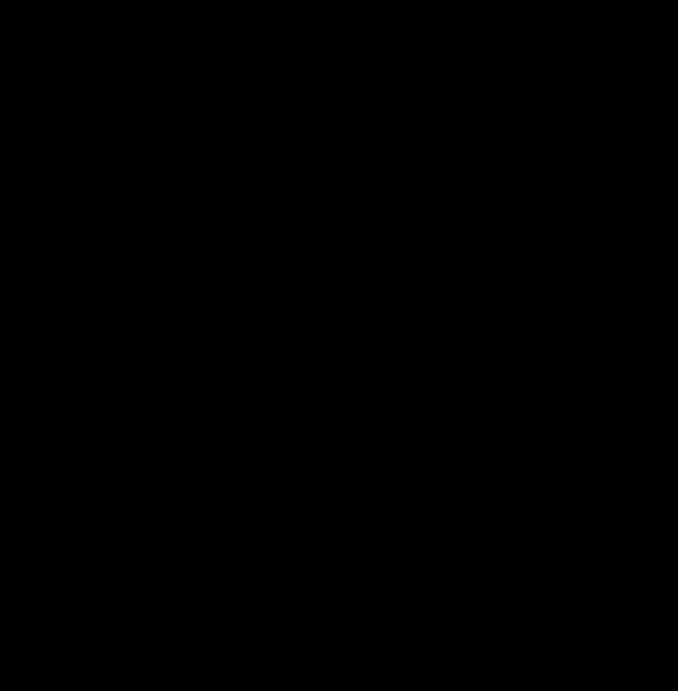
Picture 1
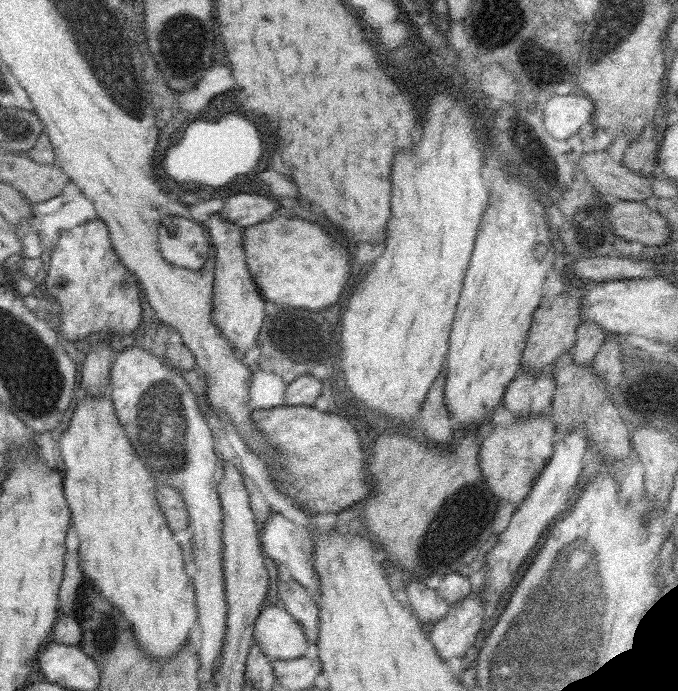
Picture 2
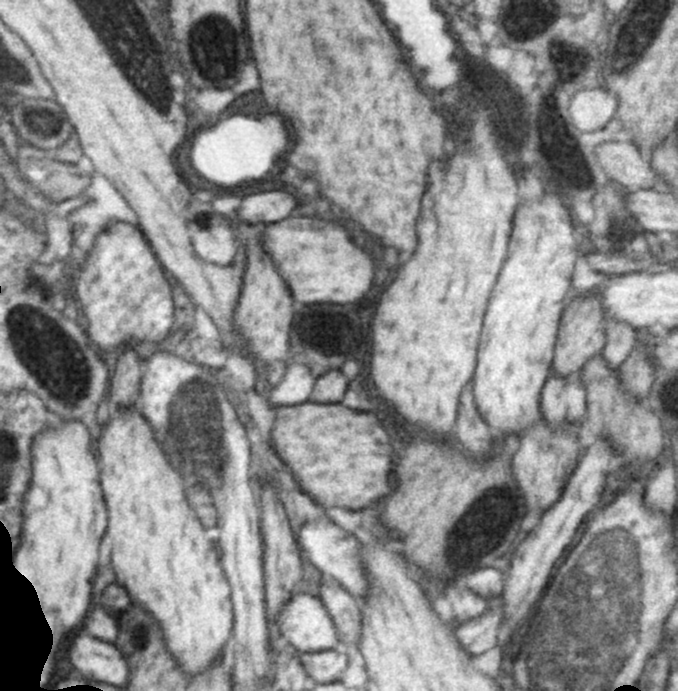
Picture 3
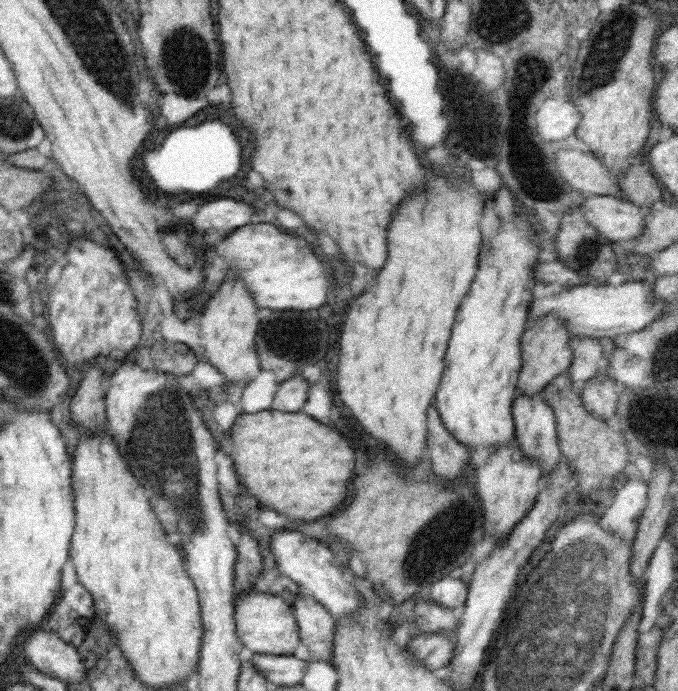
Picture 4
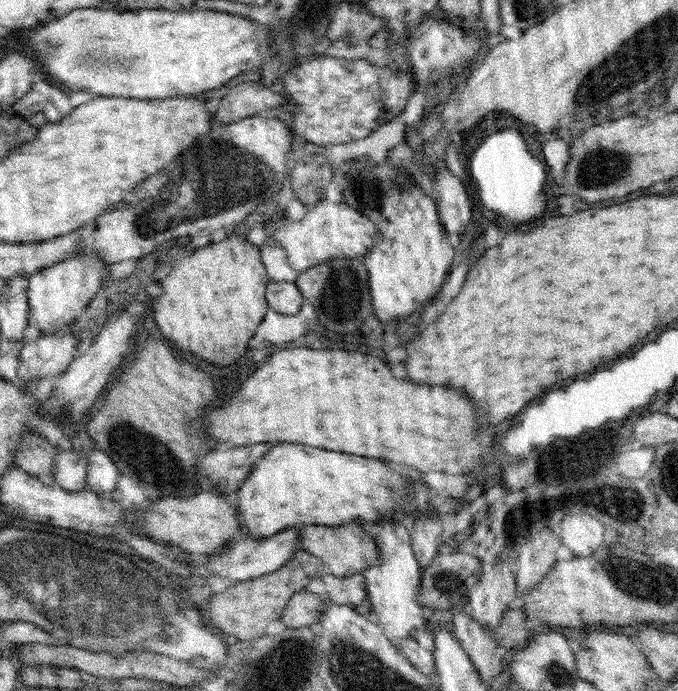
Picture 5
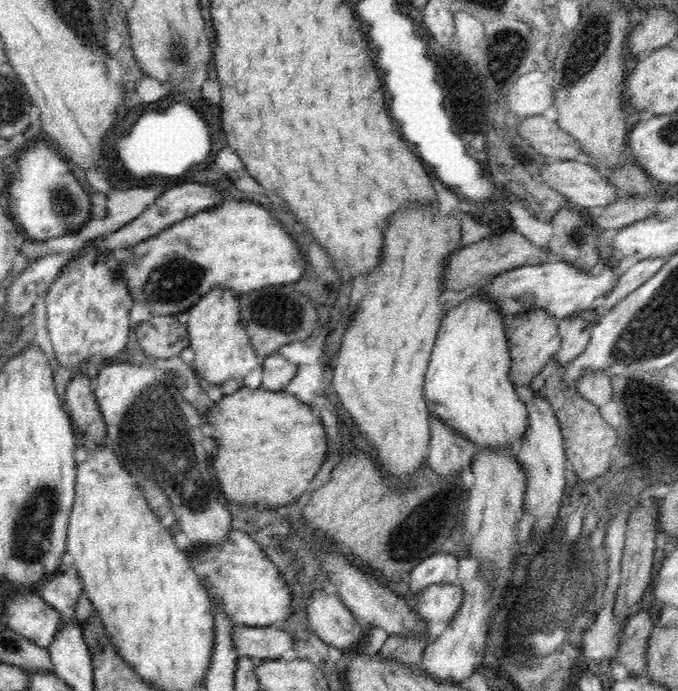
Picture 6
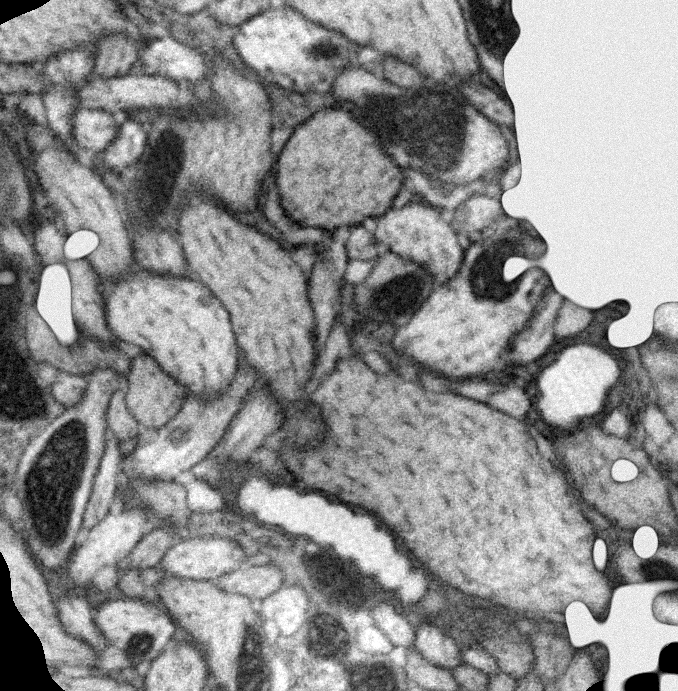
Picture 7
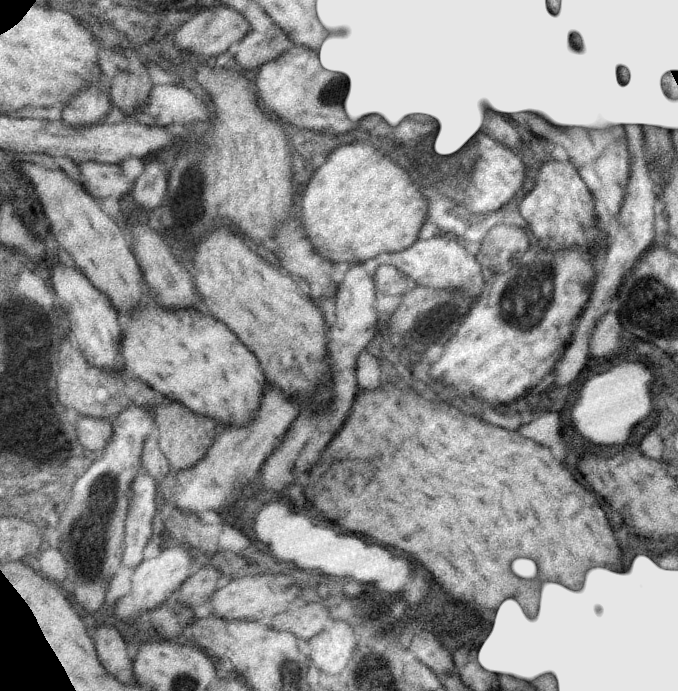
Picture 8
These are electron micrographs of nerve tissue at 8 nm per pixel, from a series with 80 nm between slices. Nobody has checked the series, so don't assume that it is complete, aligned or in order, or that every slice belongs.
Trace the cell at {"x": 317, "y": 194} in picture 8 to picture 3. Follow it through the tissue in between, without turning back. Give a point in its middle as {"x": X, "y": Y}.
{"x": 341, "y": 457}

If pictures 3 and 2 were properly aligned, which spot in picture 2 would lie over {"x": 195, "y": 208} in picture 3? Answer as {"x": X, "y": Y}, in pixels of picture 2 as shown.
{"x": 164, "y": 212}

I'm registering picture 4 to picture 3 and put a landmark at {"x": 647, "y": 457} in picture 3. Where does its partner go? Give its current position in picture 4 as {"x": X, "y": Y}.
{"x": 614, "y": 466}

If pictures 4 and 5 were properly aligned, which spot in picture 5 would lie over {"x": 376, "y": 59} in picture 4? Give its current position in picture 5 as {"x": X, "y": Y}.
{"x": 628, "y": 355}

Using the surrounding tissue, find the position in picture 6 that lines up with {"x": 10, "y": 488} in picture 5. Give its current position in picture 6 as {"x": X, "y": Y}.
{"x": 450, "y": 659}

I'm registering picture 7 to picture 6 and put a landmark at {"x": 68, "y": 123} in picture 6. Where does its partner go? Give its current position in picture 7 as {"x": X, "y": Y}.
{"x": 663, "y": 359}

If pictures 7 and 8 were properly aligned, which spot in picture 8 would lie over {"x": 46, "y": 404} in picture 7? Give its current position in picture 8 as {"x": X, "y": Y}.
{"x": 77, "y": 458}

